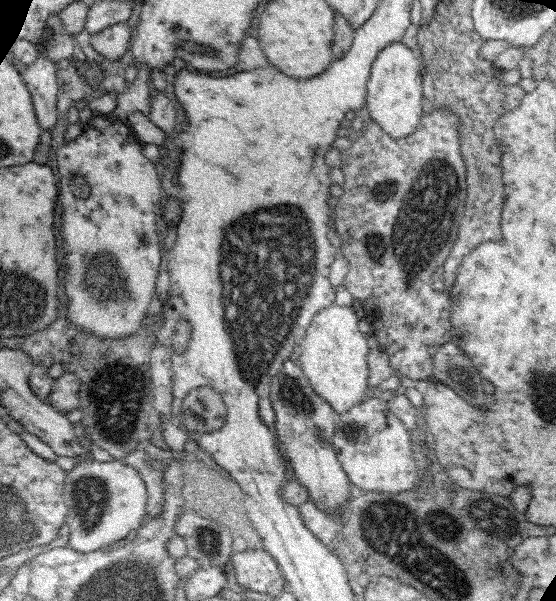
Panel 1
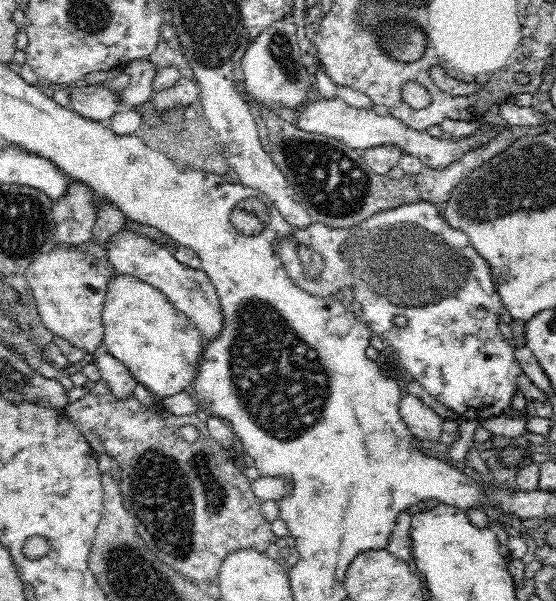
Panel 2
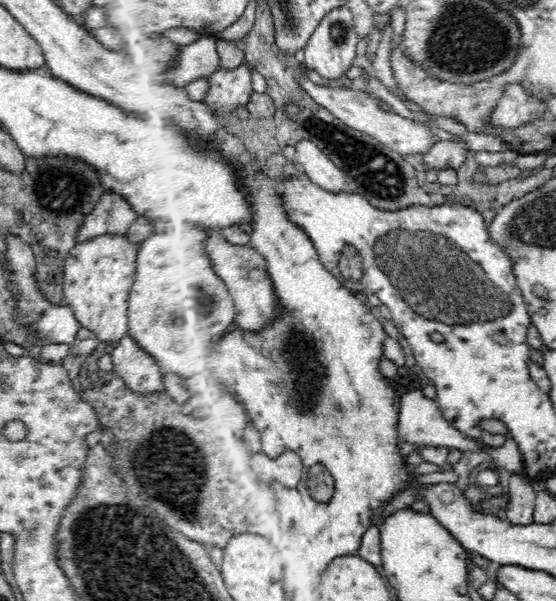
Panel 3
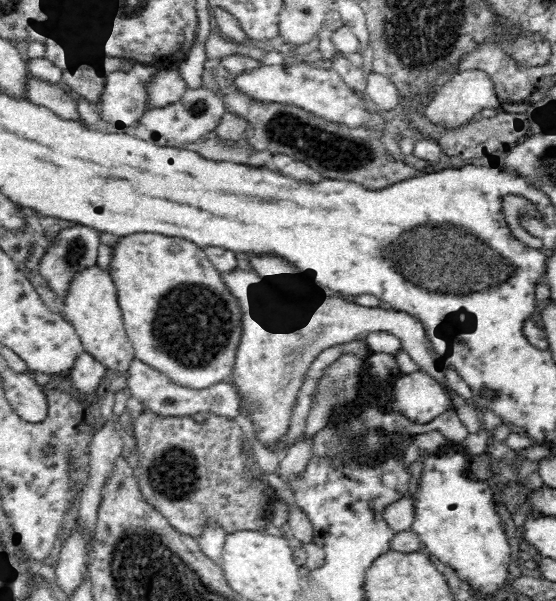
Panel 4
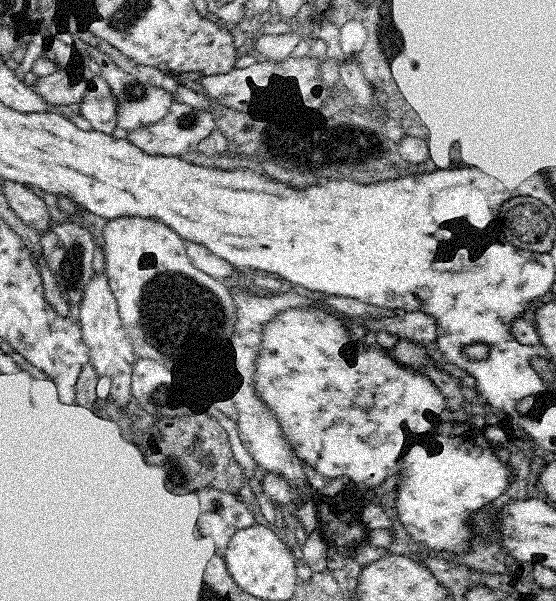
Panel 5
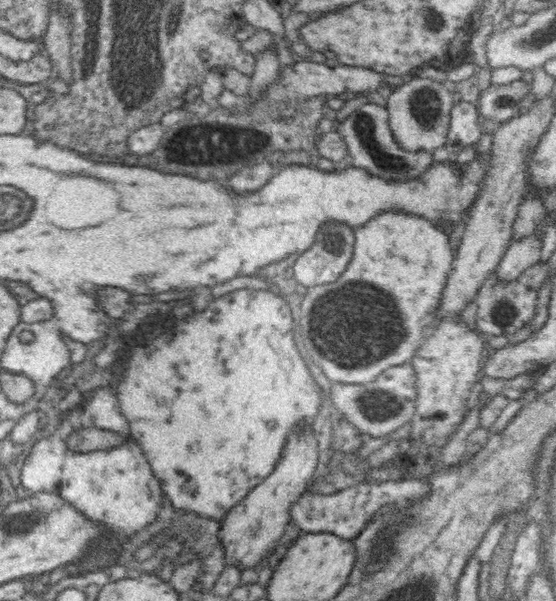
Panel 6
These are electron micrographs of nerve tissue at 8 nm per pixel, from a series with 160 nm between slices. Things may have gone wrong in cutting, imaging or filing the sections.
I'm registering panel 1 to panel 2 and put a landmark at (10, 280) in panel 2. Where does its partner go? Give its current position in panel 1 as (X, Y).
(433, 485)

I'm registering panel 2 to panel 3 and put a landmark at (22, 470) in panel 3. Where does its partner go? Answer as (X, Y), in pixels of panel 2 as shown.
(36, 508)

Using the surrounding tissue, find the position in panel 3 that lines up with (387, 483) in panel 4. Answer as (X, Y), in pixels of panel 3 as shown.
(352, 490)

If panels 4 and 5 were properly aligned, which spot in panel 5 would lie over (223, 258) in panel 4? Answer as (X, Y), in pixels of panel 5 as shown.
(202, 259)

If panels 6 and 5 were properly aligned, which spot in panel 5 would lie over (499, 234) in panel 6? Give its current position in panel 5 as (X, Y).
(61, 206)

